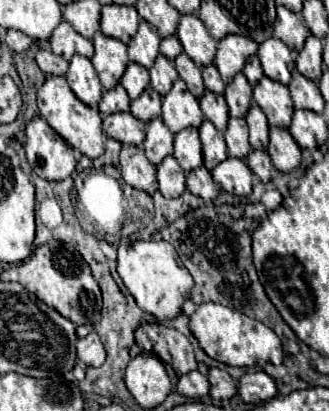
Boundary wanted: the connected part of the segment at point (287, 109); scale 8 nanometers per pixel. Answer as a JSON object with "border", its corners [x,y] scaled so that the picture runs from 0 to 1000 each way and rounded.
{"border":[[[796,187],[772,212],[772,251],[802,270],[815,299],[845,314],[875,314],[894,275],[881,221],[869,207]]]}

